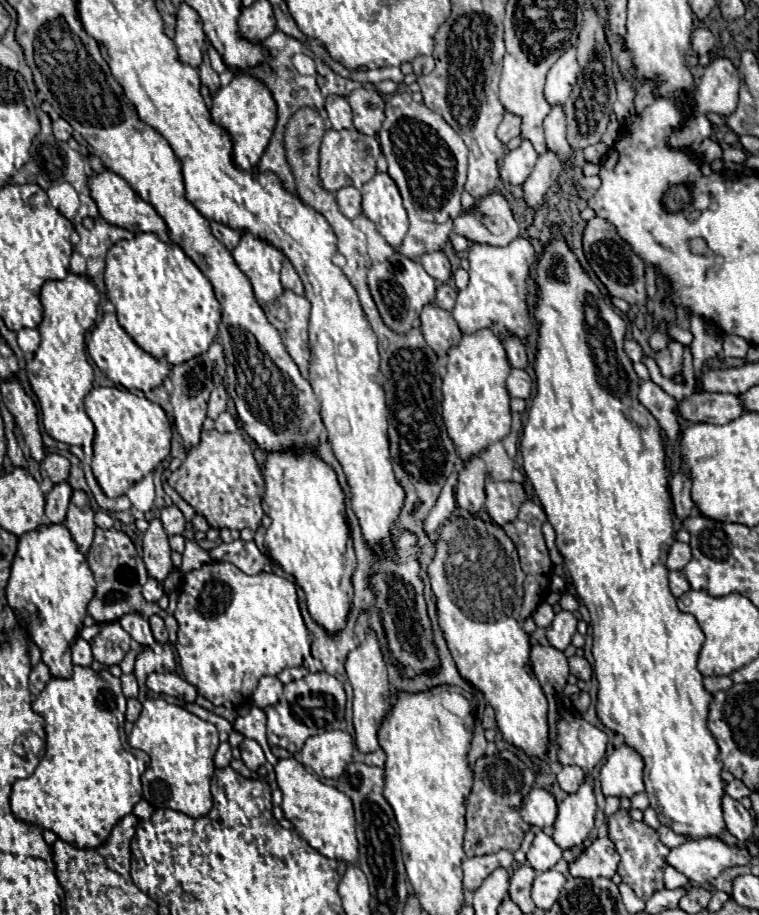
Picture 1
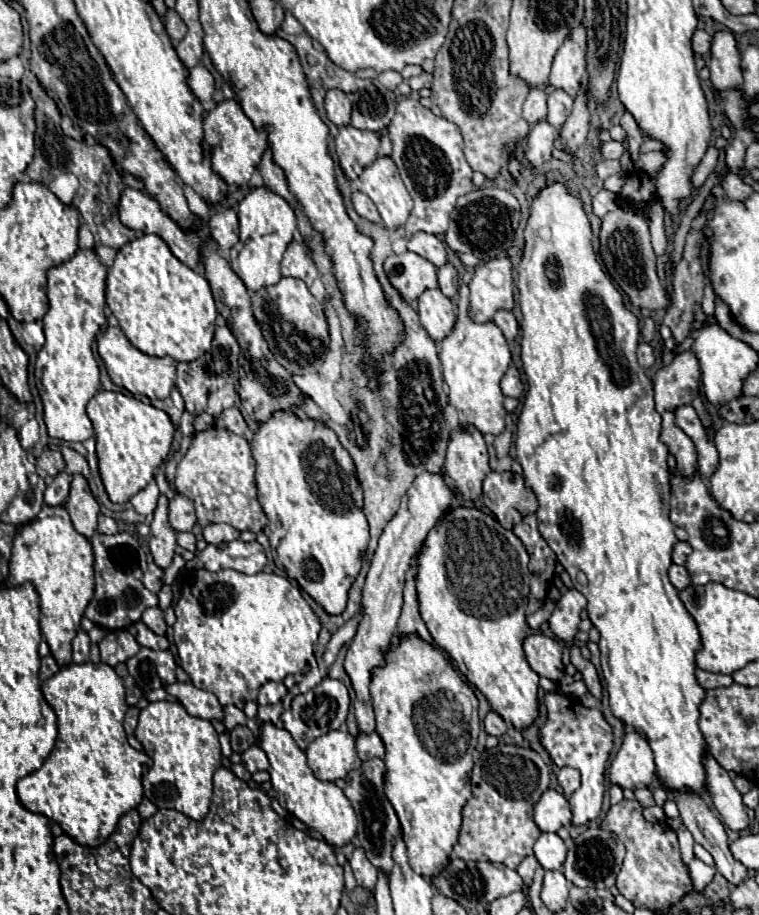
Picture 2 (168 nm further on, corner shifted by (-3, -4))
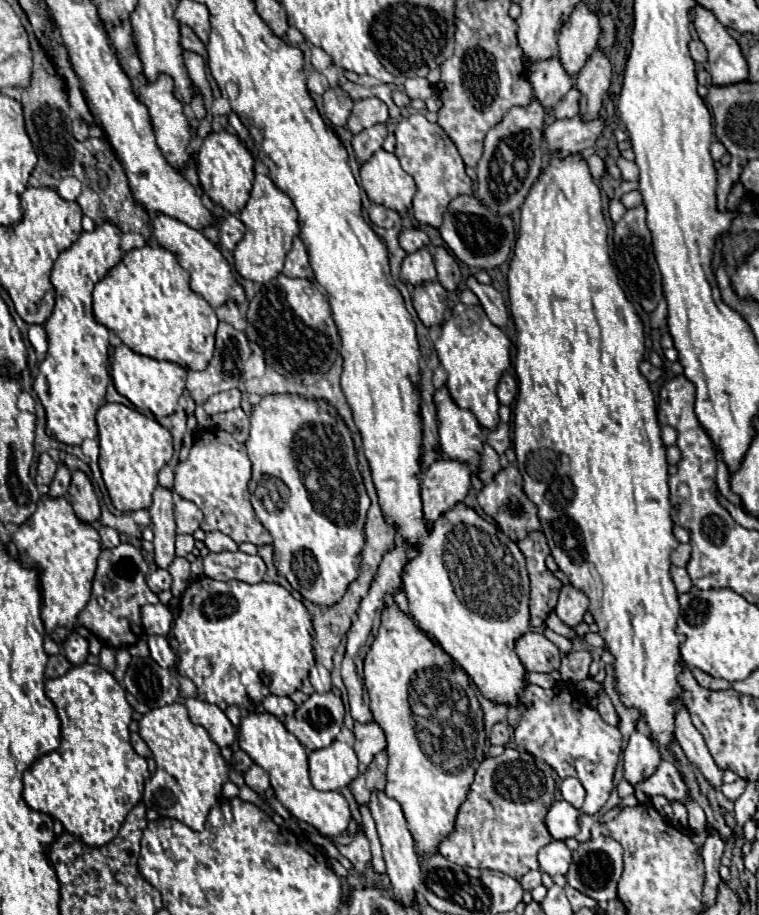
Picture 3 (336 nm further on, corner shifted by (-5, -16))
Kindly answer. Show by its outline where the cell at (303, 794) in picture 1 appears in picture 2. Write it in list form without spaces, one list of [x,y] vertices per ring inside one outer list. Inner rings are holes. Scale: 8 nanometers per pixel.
[[[261,724],[259,746],[265,750],[271,762],[269,774],[271,774],[271,784],[277,790],[279,804],[287,806],[287,810],[303,824],[317,830],[329,846],[343,848],[345,844],[349,844],[355,838],[357,816],[343,790],[337,788],[333,782],[323,782],[313,776],[313,770],[307,766],[305,752],[295,744],[295,740],[287,730],[279,730],[273,724]]]

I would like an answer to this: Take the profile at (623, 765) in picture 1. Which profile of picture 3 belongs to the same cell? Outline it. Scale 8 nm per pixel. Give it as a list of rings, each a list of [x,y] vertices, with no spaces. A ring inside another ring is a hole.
[[[635,730],[623,752],[623,762],[625,762],[625,778],[631,784],[637,784],[655,772],[655,768],[661,762],[661,754],[649,736]]]

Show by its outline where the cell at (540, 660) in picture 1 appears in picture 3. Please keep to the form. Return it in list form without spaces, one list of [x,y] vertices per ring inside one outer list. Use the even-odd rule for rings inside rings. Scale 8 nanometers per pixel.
[[[525,632],[519,636],[515,652],[527,672],[551,672],[559,668],[561,652],[541,632]]]

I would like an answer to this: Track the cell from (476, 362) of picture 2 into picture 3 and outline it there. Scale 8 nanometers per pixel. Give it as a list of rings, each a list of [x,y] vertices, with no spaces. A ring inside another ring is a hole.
[[[461,302],[451,310],[449,320],[443,324],[443,334],[435,342],[439,360],[449,374],[447,388],[453,400],[457,406],[471,410],[477,416],[479,424],[489,430],[499,424],[499,400],[495,388],[501,374],[511,366],[510,346],[511,342],[505,332],[487,318],[481,306],[473,308]]]

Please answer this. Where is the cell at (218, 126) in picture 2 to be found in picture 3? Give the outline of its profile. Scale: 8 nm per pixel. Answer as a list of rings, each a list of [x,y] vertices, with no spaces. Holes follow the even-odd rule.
[[[227,130],[211,132],[203,140],[195,162],[197,162],[197,176],[205,196],[209,196],[217,206],[227,210],[229,214],[241,212],[249,200],[249,192],[253,186],[253,166],[255,166],[255,160],[251,152],[245,148],[245,144]]]

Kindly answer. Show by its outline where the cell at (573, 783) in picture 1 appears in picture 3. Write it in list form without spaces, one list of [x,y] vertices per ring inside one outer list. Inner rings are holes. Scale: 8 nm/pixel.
[[[565,778],[561,784],[561,794],[569,804],[573,804],[577,810],[581,810],[583,798],[585,798],[585,788],[581,786],[581,782],[577,778]]]

